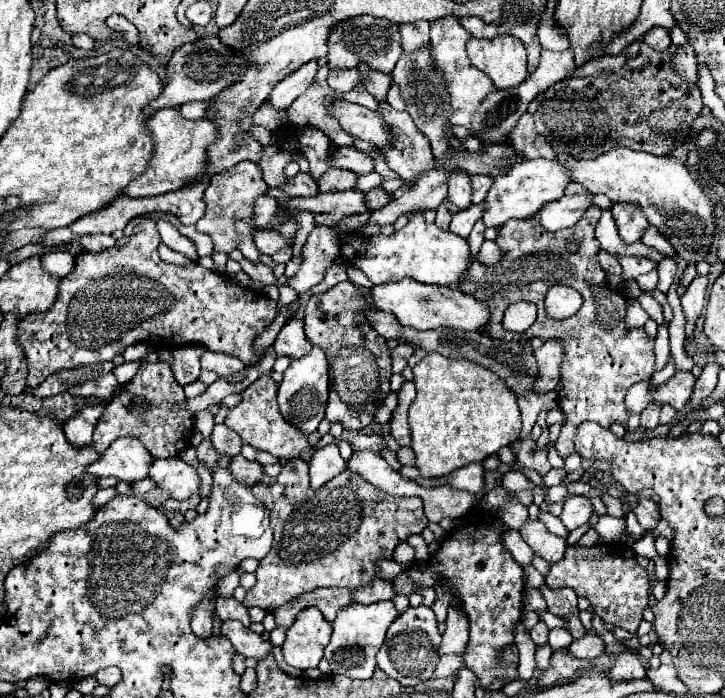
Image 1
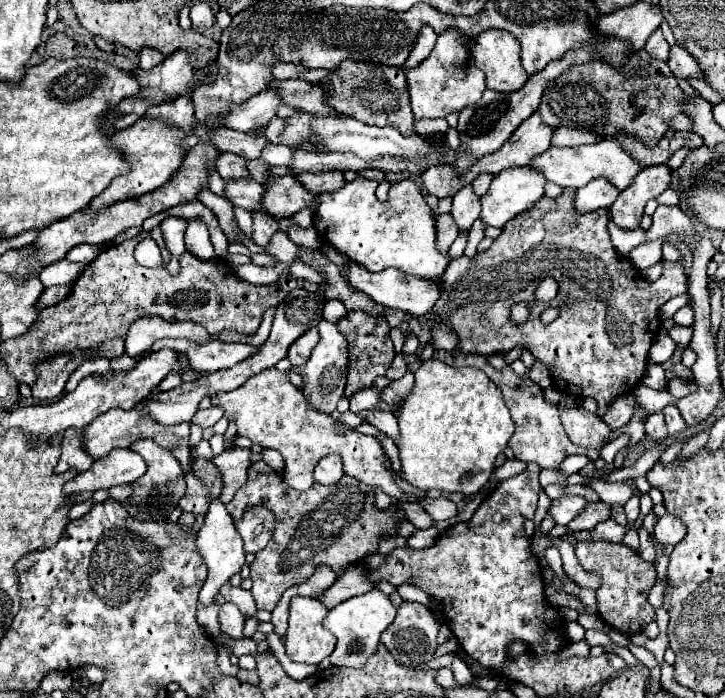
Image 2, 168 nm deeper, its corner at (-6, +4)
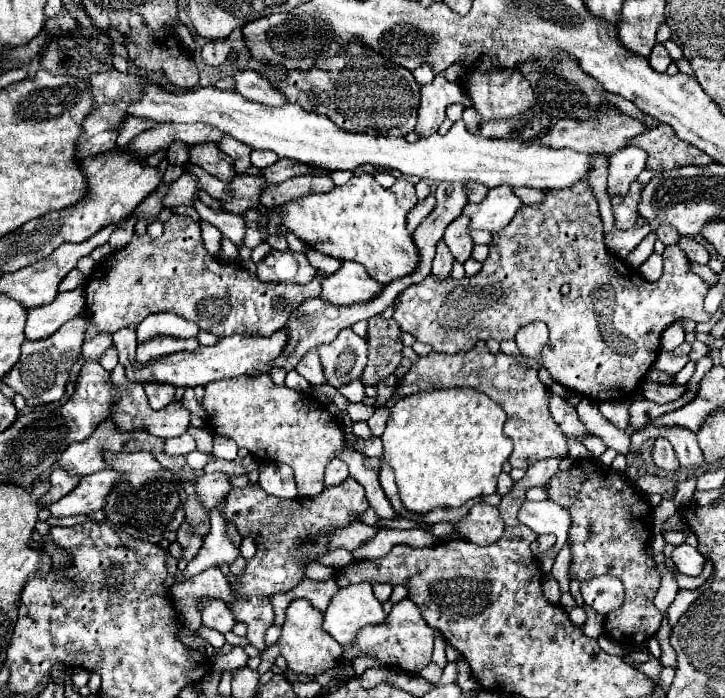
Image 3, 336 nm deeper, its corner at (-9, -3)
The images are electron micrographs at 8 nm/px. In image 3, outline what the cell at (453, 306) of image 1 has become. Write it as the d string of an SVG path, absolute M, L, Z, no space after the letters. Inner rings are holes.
M344 261L342 267L324 277L322 281L322 299L334 305L354 305L354 303L368 303L382 291L382 283L370 279L366 269L354 261Z

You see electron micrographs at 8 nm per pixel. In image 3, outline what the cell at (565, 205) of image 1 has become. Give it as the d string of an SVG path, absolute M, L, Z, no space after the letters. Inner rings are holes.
M638 147L618 149L610 157L608 167L608 197L624 197L630 189L630 183L638 179L640 171L646 165L646 151Z

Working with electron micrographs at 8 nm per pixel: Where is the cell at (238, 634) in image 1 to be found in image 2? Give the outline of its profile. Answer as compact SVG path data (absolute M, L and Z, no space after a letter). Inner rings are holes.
M223 604L219 608L219 624L221 630L233 638L243 638L243 614L235 604Z

